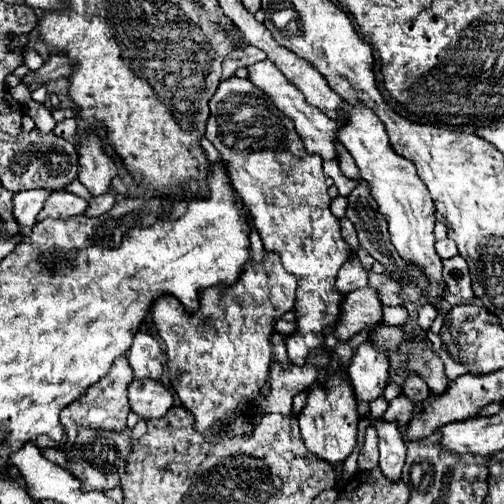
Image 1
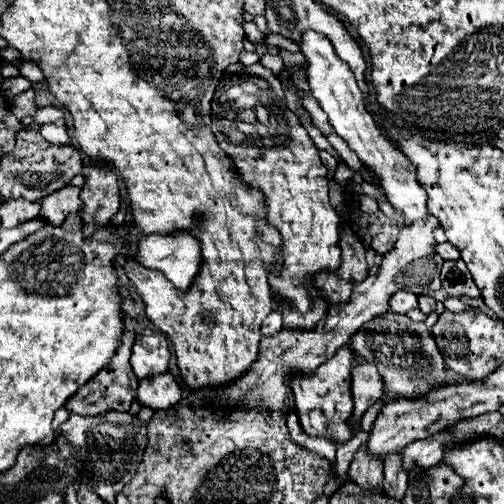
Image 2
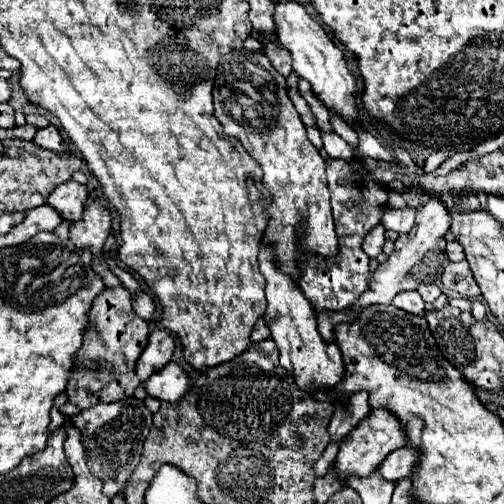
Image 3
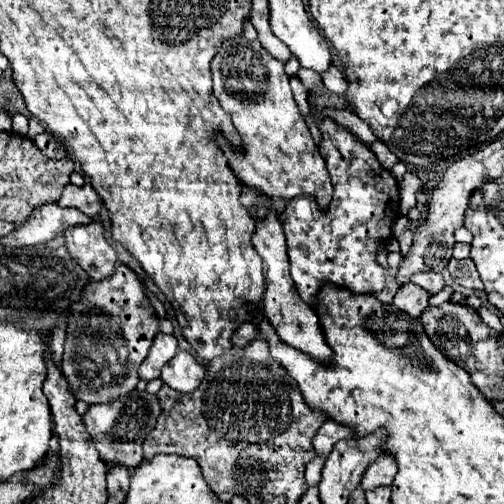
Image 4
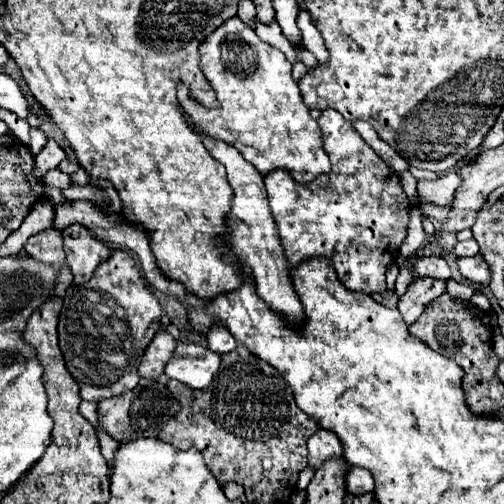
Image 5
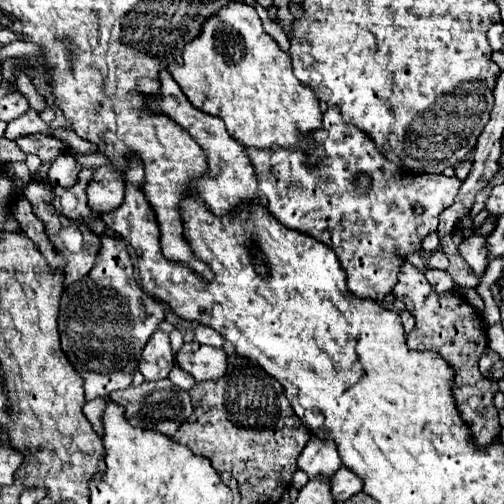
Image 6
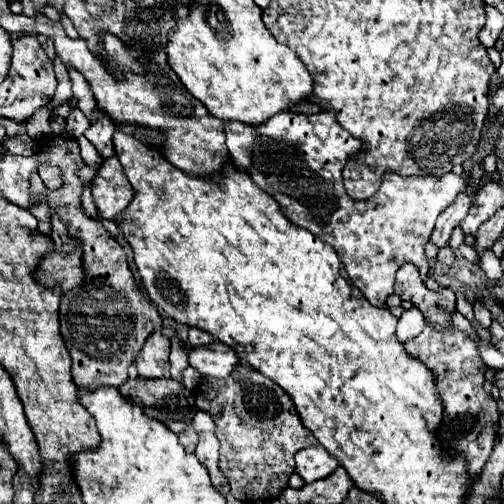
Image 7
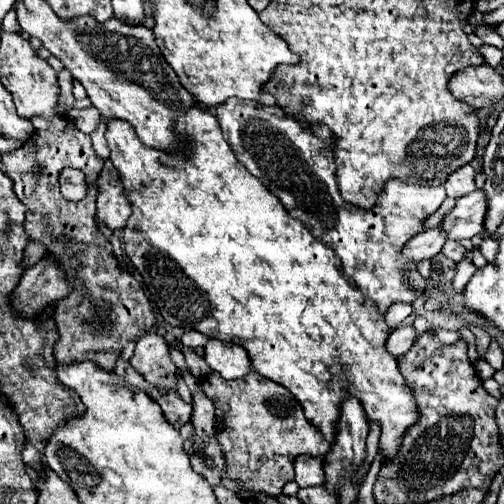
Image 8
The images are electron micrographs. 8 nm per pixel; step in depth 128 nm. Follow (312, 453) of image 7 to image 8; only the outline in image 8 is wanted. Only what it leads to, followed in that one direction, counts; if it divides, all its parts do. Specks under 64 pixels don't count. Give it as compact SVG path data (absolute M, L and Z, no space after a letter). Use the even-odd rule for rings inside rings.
M298 456L296 462L294 462L294 470L296 470L296 484L298 484L300 488L322 486L322 484L324 484L322 458Z

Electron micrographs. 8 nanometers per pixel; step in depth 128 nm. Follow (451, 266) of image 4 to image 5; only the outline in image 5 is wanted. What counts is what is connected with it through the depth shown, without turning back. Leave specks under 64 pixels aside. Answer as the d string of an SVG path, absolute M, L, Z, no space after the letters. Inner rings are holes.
M476 254L472 258L458 258L458 268L460 268L462 276L466 276L468 280L488 286L490 272L488 272L488 262L484 260L484 256Z

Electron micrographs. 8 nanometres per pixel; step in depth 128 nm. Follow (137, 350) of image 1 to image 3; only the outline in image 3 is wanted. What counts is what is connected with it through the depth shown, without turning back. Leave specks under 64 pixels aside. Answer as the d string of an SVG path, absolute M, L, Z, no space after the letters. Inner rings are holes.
M152 330L148 338L146 350L140 354L136 362L136 374L140 380L148 380L154 372L164 368L172 360L174 354L174 340L166 330Z

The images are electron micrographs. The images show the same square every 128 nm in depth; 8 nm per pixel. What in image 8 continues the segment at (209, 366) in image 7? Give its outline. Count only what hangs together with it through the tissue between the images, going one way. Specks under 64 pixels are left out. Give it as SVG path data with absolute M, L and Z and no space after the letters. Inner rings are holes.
M208 340L204 360L226 380L244 378L252 370L252 362L248 360L248 352L244 352L244 346L232 342Z

